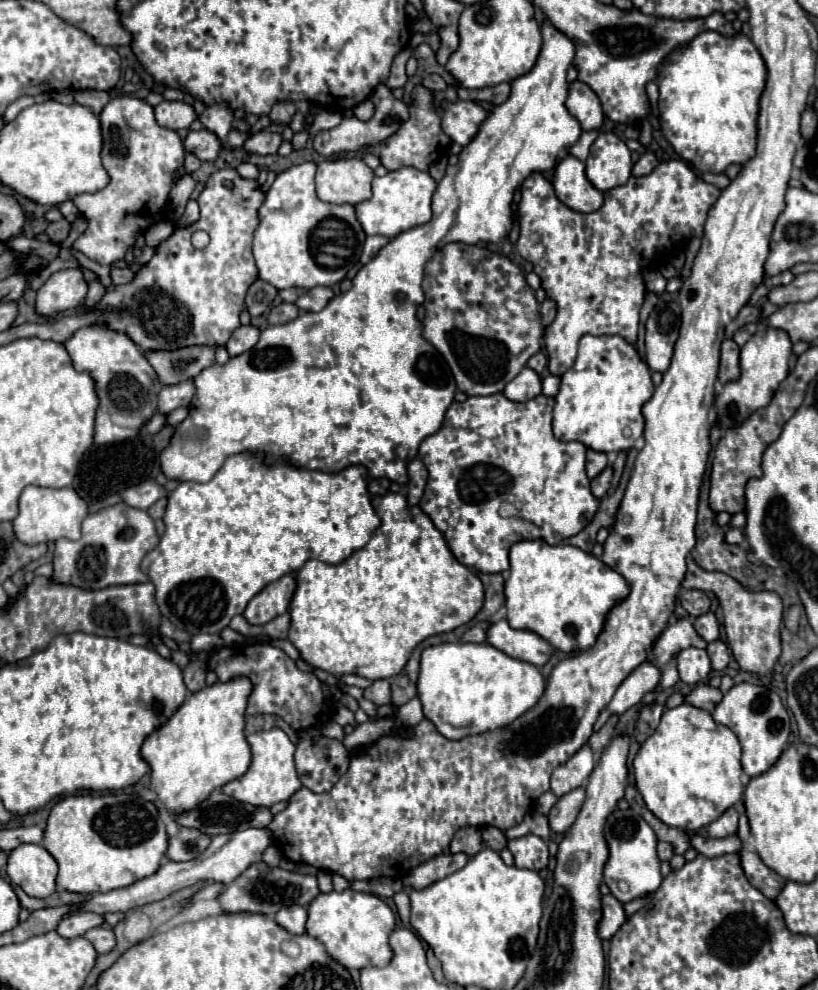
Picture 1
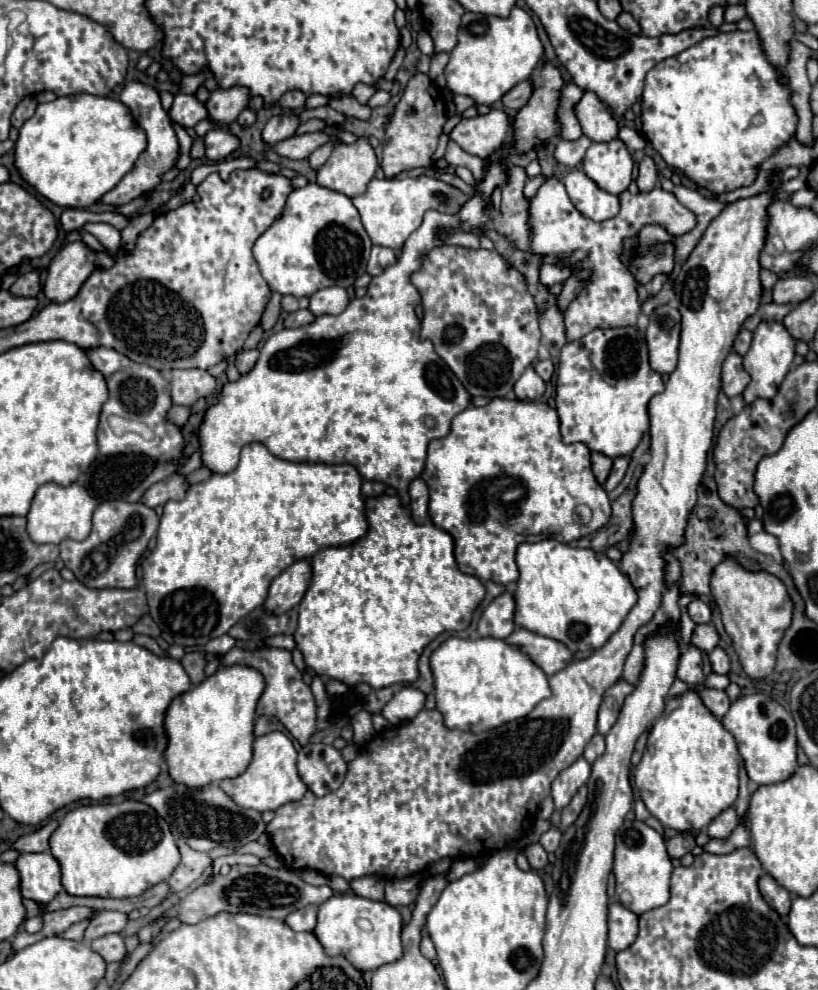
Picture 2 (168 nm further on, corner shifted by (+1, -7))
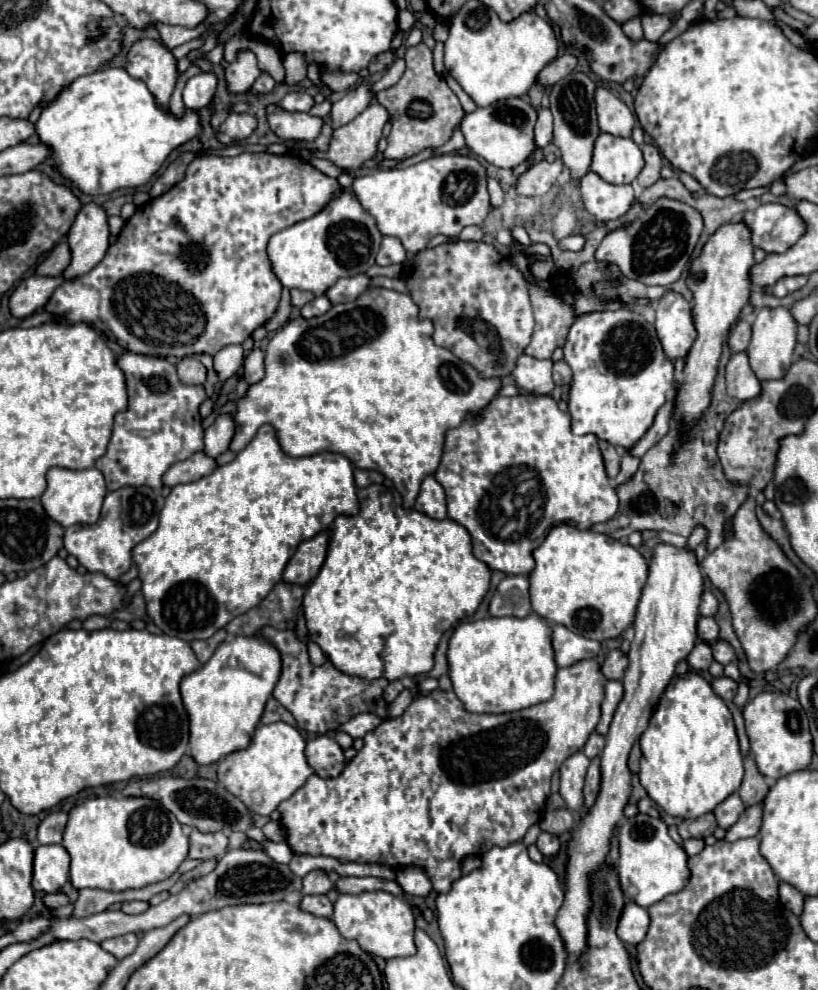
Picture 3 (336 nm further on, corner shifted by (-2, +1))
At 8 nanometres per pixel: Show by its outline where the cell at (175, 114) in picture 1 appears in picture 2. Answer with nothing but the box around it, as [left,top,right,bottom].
[168,94,208,128]

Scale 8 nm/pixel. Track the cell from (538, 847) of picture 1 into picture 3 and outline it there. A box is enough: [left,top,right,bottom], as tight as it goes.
[537,832,559,856]

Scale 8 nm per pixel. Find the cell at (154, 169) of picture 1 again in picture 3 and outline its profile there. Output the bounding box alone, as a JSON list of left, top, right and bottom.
[127,38,179,106]

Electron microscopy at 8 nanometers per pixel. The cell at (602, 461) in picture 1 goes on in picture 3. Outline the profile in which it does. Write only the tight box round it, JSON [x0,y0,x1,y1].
[599,440,621,478]

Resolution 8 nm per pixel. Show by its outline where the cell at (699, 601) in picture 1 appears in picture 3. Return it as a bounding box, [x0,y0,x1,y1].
[699,590,717,616]

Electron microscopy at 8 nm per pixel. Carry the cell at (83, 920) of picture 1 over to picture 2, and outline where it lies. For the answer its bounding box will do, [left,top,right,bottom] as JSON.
[84,912,126,942]

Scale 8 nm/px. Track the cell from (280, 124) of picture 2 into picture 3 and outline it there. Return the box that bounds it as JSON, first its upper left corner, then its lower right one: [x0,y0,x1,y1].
[281,92,315,112]

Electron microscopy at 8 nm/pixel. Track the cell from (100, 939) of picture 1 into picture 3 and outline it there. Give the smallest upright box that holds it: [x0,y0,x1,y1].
[101,934,137,960]

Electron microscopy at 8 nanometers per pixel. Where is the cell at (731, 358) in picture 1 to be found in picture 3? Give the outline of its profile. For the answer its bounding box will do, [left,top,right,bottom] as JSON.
[725,352,761,402]

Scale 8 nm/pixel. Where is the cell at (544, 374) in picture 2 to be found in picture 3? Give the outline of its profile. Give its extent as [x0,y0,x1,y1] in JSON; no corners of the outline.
[553,362,571,386]

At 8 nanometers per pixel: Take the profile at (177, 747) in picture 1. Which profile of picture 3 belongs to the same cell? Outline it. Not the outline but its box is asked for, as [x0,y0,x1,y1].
[181,636,281,764]

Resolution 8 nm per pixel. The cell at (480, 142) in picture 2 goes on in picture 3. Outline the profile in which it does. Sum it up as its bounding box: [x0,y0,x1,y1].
[461,98,537,168]

